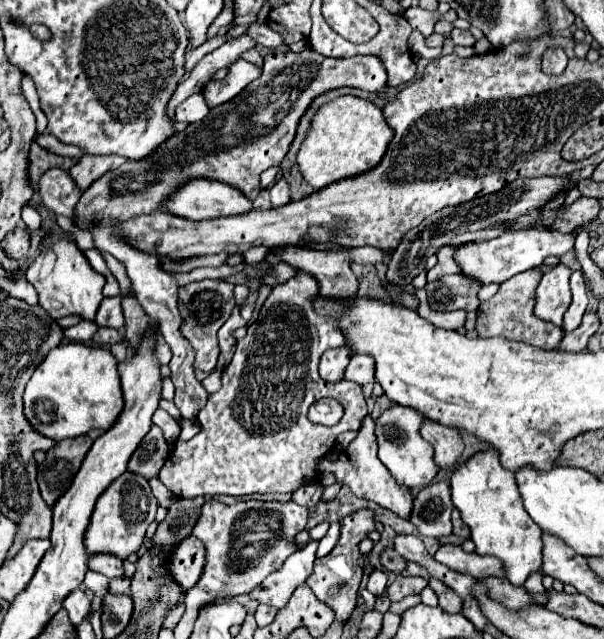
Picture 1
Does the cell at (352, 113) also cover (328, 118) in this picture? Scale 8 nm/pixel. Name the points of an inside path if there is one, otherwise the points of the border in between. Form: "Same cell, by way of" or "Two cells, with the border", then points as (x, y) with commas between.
Same cell, by way of (340, 119)

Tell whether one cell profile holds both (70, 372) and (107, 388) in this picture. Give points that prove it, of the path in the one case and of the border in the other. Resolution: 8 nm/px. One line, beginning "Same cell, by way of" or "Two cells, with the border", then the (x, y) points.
Same cell, by way of (89, 380)

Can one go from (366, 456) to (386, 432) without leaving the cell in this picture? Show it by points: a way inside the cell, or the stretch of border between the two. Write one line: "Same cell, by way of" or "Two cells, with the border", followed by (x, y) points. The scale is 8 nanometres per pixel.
Two cells, with the border (375, 421), (375, 434), (378, 440), (377, 454), (380, 461), (390, 470), (398, 485), (408, 487), (410, 490)

